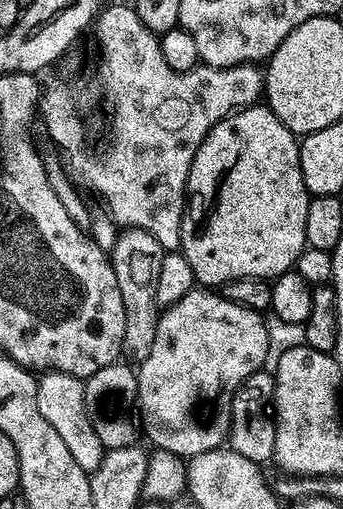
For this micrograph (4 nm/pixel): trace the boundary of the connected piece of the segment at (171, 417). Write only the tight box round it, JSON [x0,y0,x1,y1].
[136,287,268,459]

